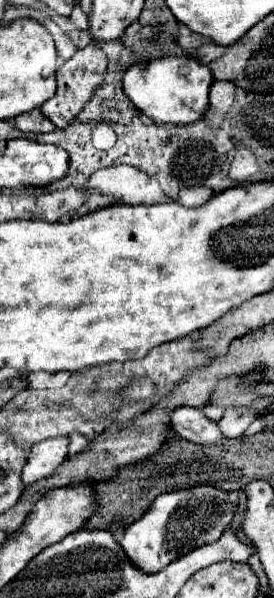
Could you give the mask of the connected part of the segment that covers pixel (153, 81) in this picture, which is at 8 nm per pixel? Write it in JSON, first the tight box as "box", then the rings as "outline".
{"box":[123,56,213,124],"outline":[[[161,56],[147,64],[131,64],[123,76],[123,92],[145,116],[163,124],[191,124],[203,118],[209,106],[209,86],[213,82],[211,70],[195,58],[187,56]]]}

